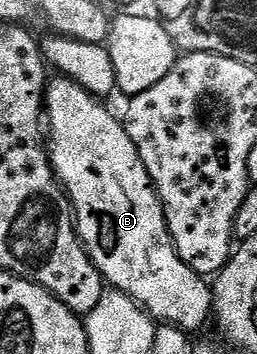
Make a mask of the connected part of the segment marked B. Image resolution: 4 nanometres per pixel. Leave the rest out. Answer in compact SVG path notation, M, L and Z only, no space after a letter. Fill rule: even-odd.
M57 78L57 81L50 83L45 89L44 111L47 113L47 151L49 153L49 163L53 166L53 173L57 175L57 183L61 185L66 197L68 207L71 209L71 215L77 230L77 236L81 240L81 244L87 250L87 254L91 258L91 262L99 270L102 280L110 289L127 294L131 299L145 309L154 321L161 324L171 324L175 328L181 329L186 334L194 334L205 323L210 323L212 293L208 283L197 273L192 272L188 266L179 258L179 254L173 248L173 243L169 237L169 231L165 225L165 215L161 209L161 199L158 198L156 190L153 188L152 182L149 180L147 170L143 166L143 162L139 158L139 154L135 150L135 146L131 142L131 138L125 132L124 123L120 119L117 120L104 108L102 101L96 96L90 96L89 93L82 90L74 80Z

